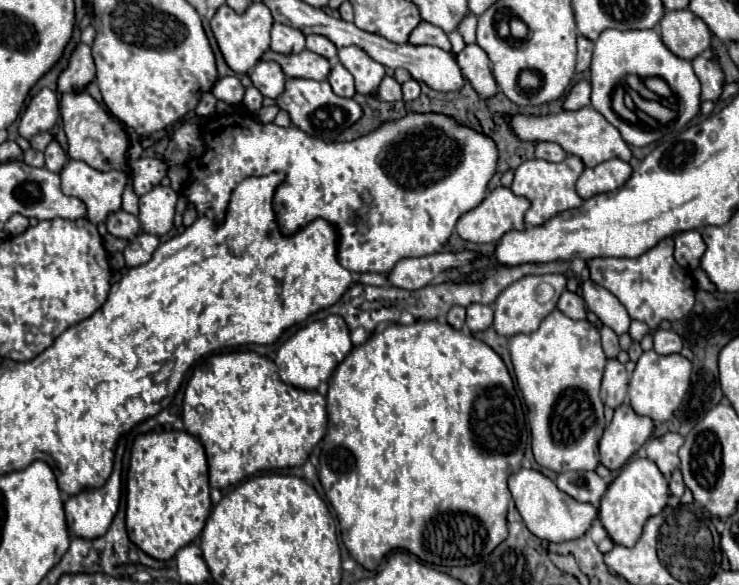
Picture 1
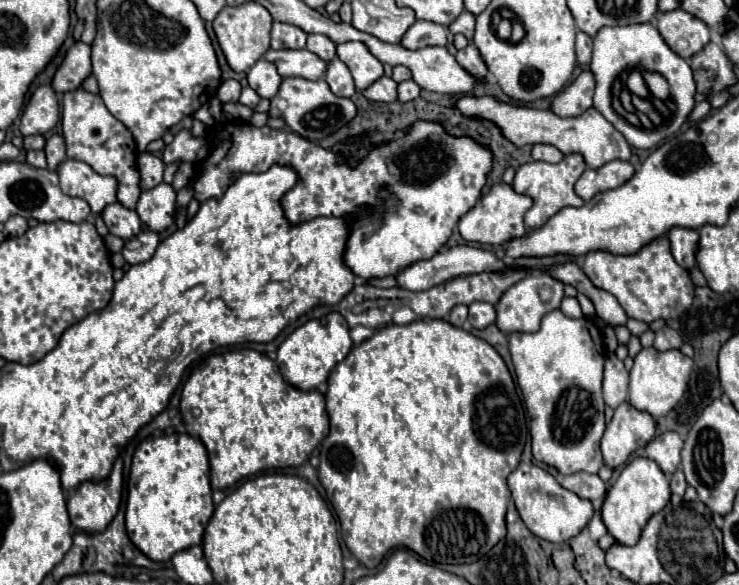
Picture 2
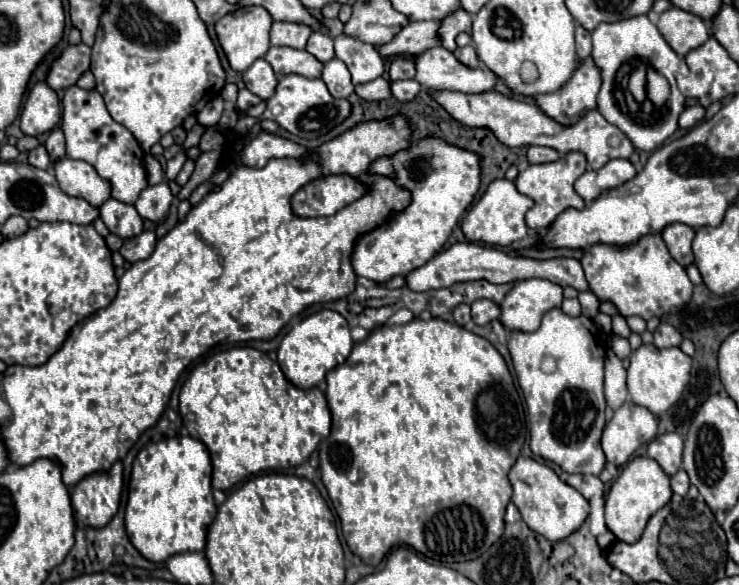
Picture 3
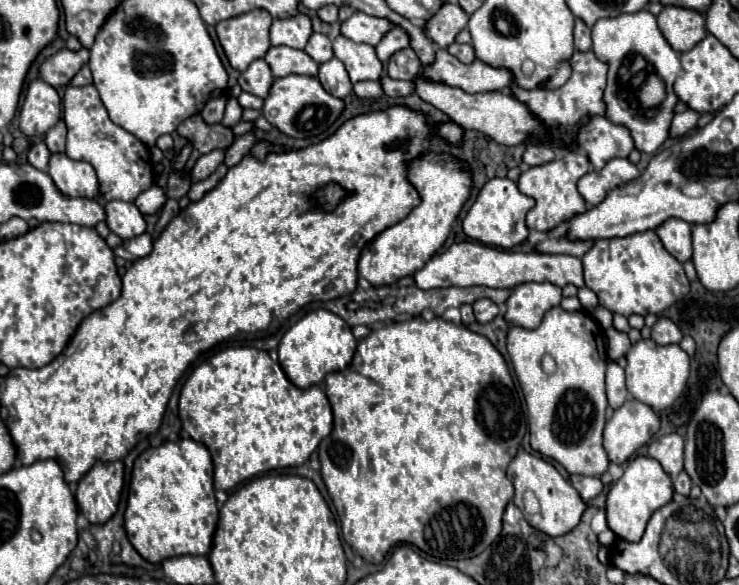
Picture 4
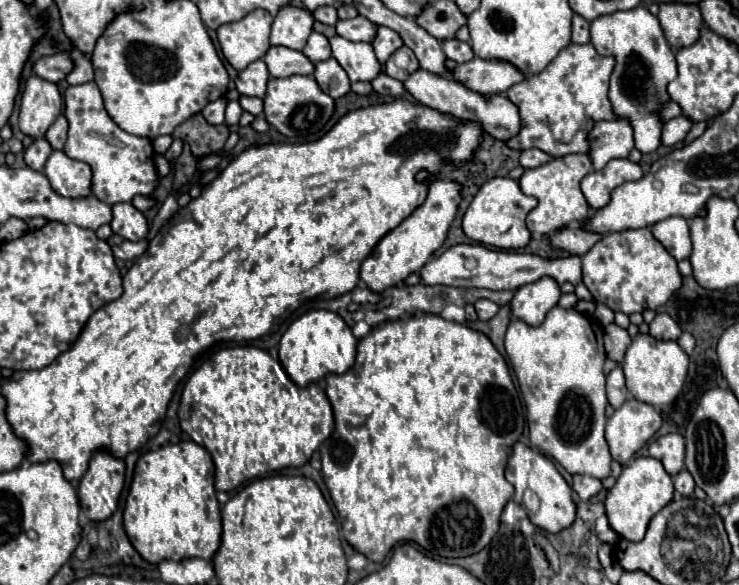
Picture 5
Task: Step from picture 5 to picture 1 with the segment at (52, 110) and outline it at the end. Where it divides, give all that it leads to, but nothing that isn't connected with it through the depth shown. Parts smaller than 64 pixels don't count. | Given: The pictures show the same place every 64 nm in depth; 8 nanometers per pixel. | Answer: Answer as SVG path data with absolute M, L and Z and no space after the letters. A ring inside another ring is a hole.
M42 88L26 106L20 118L18 132L24 138L32 138L40 132L48 132L56 124L58 116L60 116L60 108L58 108L56 92L52 92L50 88Z

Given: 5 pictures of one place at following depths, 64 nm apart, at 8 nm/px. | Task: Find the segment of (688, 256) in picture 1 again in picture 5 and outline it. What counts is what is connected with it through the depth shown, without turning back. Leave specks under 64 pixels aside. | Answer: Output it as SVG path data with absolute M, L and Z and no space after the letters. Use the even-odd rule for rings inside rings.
M670 216L666 220L656 222L650 226L654 238L668 250L670 256L676 260L684 260L692 252L692 240L688 232L688 222L682 216Z

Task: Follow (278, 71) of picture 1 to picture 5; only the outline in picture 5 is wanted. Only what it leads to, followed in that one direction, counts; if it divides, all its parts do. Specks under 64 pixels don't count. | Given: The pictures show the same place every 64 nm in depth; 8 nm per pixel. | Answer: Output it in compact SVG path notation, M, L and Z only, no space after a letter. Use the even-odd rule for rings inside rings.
M256 60L248 68L238 72L238 78L234 80L234 84L236 84L236 90L240 92L240 96L262 98L266 92L268 80L270 80L270 74L268 74L264 60Z

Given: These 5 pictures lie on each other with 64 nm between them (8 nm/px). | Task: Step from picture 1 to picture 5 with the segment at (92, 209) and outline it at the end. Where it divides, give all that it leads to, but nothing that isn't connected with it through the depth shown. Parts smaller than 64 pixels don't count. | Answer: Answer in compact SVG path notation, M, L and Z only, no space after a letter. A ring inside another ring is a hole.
M54 150L44 166L44 176L60 196L90 196L92 170L86 162L68 158L62 150Z

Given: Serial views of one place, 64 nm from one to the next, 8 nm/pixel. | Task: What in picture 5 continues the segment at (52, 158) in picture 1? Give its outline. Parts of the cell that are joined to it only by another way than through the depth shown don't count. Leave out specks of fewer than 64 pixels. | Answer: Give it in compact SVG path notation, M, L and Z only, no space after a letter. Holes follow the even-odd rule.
M60 114L56 118L56 122L48 128L46 132L46 140L50 142L50 146L54 150L62 150L64 148L64 142L66 142L66 132L68 132L68 120L64 114Z

